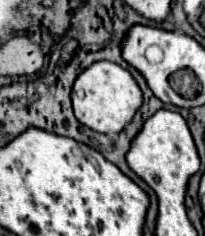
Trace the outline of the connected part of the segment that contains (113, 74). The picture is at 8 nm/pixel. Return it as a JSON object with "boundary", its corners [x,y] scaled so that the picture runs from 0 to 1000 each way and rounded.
{"boundary":[[[463,263],[444,280],[424,280],[356,347],[356,381],[346,381],[346,441],[356,441],[356,483],[366,500],[473,559],[502,568],[571,568],[600,551],[600,534],[649,500],[659,466],[688,449],[698,432],[698,398],[668,364],[668,347],[649,339],[649,322],[571,280],[561,263]]]}

